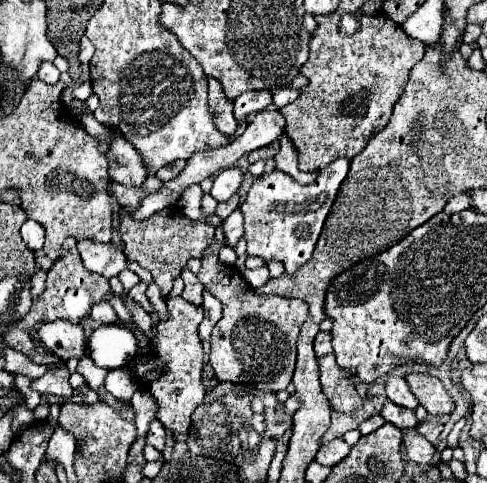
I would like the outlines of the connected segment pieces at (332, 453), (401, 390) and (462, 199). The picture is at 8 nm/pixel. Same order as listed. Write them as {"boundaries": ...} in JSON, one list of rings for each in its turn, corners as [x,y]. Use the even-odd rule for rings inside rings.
{"boundaries":[[[[333,439],[329,443],[325,443],[325,447],[319,449],[315,461],[325,465],[325,467],[333,467],[337,463],[341,463],[351,451],[351,445],[347,445],[343,439]]],[[[395,375],[389,377],[389,381],[387,381],[387,397],[393,403],[397,403],[401,407],[407,407],[407,409],[417,409],[419,407],[417,397],[411,393],[411,389],[409,389],[409,385],[407,385],[407,381],[403,377],[395,377]]],[[[459,193],[455,197],[451,197],[445,205],[445,213],[461,213],[463,209],[471,209],[471,201],[469,201],[469,195],[467,193]]]]}

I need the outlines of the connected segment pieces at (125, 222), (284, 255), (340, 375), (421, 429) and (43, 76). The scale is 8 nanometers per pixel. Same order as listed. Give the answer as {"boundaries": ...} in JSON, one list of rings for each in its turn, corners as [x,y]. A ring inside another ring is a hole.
{"boundaries":[[[[169,207],[169,211],[159,211],[157,215],[153,215],[153,219],[143,219],[143,221],[129,219],[129,215],[121,215],[119,233],[125,245],[127,259],[149,269],[161,293],[169,295],[173,287],[173,277],[185,269],[191,257],[203,257],[203,251],[207,249],[207,245],[213,243],[215,229],[209,223],[187,219],[177,207]]],[[[335,159],[319,169],[317,179],[309,185],[301,185],[283,171],[261,175],[253,181],[241,213],[245,217],[245,241],[247,255],[261,257],[265,261],[281,261],[287,273],[295,273],[313,255],[321,227],[337,197],[337,191],[347,177],[349,159]]],[[[325,355],[319,359],[319,373],[321,373],[321,387],[325,397],[331,403],[331,409],[349,413],[361,409],[363,399],[355,391],[353,375],[349,371],[343,371],[335,363],[335,355]]],[[[423,421],[417,425],[417,433],[423,435],[431,445],[437,447],[437,441],[439,441],[439,433],[443,431],[443,425],[441,423],[433,423],[433,421]]],[[[43,63],[43,65],[39,67],[39,71],[37,71],[37,79],[45,81],[45,83],[49,83],[49,85],[55,85],[55,83],[59,81],[59,77],[61,77],[61,73],[57,71],[57,67],[55,67],[53,63]]]]}

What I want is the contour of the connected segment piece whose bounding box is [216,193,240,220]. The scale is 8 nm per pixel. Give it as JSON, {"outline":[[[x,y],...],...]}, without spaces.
{"outline":[[[235,193],[229,201],[222,202],[218,204],[216,214],[222,219],[225,220],[239,205],[240,196],[238,193]]]}

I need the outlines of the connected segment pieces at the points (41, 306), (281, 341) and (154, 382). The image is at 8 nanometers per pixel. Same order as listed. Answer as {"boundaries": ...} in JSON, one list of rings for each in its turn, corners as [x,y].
{"boundaries":[[[[73,237],[65,239],[63,247],[61,247],[61,255],[55,261],[55,265],[51,267],[51,271],[47,273],[47,289],[45,293],[33,301],[29,313],[25,315],[25,319],[21,319],[21,323],[15,323],[13,327],[9,327],[9,331],[5,331],[5,345],[21,351],[23,355],[27,355],[33,363],[37,365],[51,365],[51,363],[65,363],[63,359],[59,359],[57,355],[45,351],[45,347],[41,347],[41,343],[31,341],[31,331],[37,331],[41,327],[41,323],[47,321],[55,321],[55,319],[63,319],[63,321],[73,321],[73,323],[81,323],[83,319],[89,317],[91,307],[97,301],[109,299],[111,295],[111,287],[109,281],[97,273],[85,271],[79,251],[77,251],[77,241]]],[[[213,243],[209,251],[203,257],[203,267],[197,273],[199,281],[205,285],[205,289],[215,295],[223,303],[223,317],[219,319],[217,327],[213,329],[211,335],[211,365],[215,369],[215,375],[219,381],[231,381],[231,383],[249,383],[249,387],[257,389],[271,389],[271,391],[281,391],[287,389],[287,385],[293,379],[295,371],[295,339],[299,335],[301,323],[307,319],[307,303],[301,299],[285,299],[285,297],[275,297],[275,295],[257,295],[249,283],[245,283],[243,275],[235,265],[223,265],[217,259],[217,253],[223,245]]],[[[183,297],[167,299],[167,307],[169,307],[171,317],[165,321],[159,321],[151,333],[151,343],[155,339],[159,341],[159,345],[155,347],[155,355],[167,363],[167,371],[151,371],[143,379],[143,387],[159,403],[157,419],[163,423],[163,427],[167,427],[169,431],[189,433],[191,413],[195,411],[197,405],[203,403],[203,397],[205,397],[205,387],[201,383],[205,353],[203,353],[199,333],[197,333],[197,325],[203,319],[203,307],[193,305],[193,303],[185,301]]]]}

